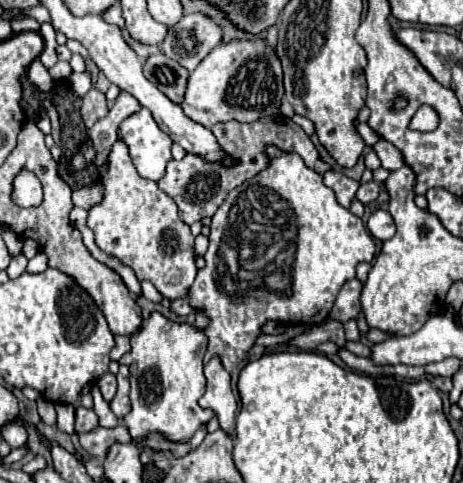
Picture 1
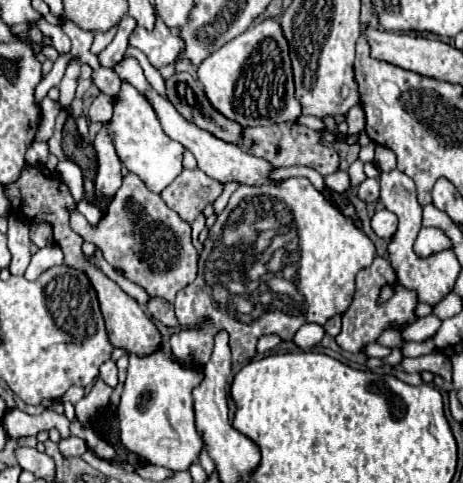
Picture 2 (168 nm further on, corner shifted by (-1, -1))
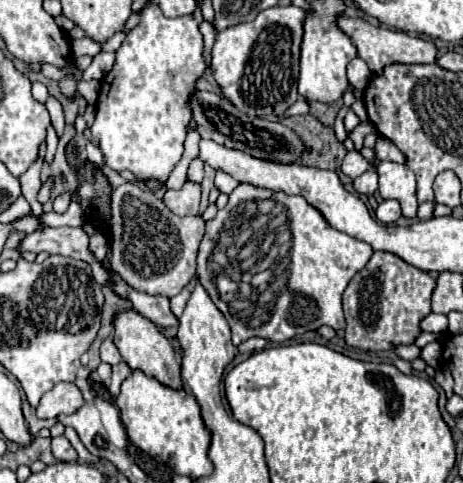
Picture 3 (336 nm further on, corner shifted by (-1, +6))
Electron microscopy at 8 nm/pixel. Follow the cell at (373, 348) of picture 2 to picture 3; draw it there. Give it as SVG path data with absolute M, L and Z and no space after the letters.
M399 346L399 348L397 348L397 354L399 354L403 360L413 362L415 358L421 356L421 348L419 348L419 346Z

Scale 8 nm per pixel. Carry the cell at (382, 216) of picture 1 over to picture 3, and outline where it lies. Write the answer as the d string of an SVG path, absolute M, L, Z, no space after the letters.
M383 200L375 210L377 220L383 224L393 224L401 216L401 206L397 200Z

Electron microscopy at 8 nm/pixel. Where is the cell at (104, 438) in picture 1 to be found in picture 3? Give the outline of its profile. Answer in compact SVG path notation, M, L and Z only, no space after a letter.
M65 436L53 438L53 456L59 462L75 462L77 460L77 452L75 452L75 448L69 444L69 440Z

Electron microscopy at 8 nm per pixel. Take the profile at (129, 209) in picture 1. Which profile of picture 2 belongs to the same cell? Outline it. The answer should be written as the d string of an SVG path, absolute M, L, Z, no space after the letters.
M127 173L123 177L123 185L97 225L89 225L76 208L71 211L69 222L75 233L101 249L111 267L121 269L129 281L141 285L151 297L173 303L175 295L197 275L197 251L191 243L189 223L171 211L159 193L149 191L137 175Z

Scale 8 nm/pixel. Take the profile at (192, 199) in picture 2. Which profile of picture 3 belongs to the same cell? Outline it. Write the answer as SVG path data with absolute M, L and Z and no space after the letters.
M187 180L181 190L167 190L163 202L177 216L197 216L199 198L201 198L201 186Z

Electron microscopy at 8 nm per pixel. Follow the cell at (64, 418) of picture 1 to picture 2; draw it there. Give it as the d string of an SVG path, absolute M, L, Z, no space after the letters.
M9 409L5 415L5 431L11 439L21 441L25 437L37 435L39 431L47 431L51 427L57 427L62 439L71 436L69 431L69 419L63 413L55 413L51 409L45 409L41 415L27 415L19 409Z

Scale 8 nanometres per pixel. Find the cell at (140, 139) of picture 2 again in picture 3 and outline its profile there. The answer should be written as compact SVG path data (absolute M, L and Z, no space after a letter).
M197 2L195 12L187 16L167 18L157 4L143 10L141 22L127 34L121 48L115 52L115 64L111 72L101 80L101 90L97 98L97 116L91 126L91 140L97 142L105 156L105 164L115 170L131 170L141 178L155 178L165 182L173 172L175 164L183 156L183 142L193 120L187 100L195 92L197 80L203 76L207 64L203 58L203 36L199 24L203 22L201 2Z

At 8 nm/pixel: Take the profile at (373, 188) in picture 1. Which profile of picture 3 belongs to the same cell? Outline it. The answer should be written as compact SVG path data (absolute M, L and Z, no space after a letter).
M375 170L364 172L361 176L353 180L353 186L359 194L367 196L373 195L378 189L378 174Z

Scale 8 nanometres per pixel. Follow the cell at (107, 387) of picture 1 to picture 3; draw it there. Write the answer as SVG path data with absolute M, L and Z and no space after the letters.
M109 336L103 344L101 344L101 360L107 364L119 364L123 358L119 356L119 350L113 344L113 338Z

